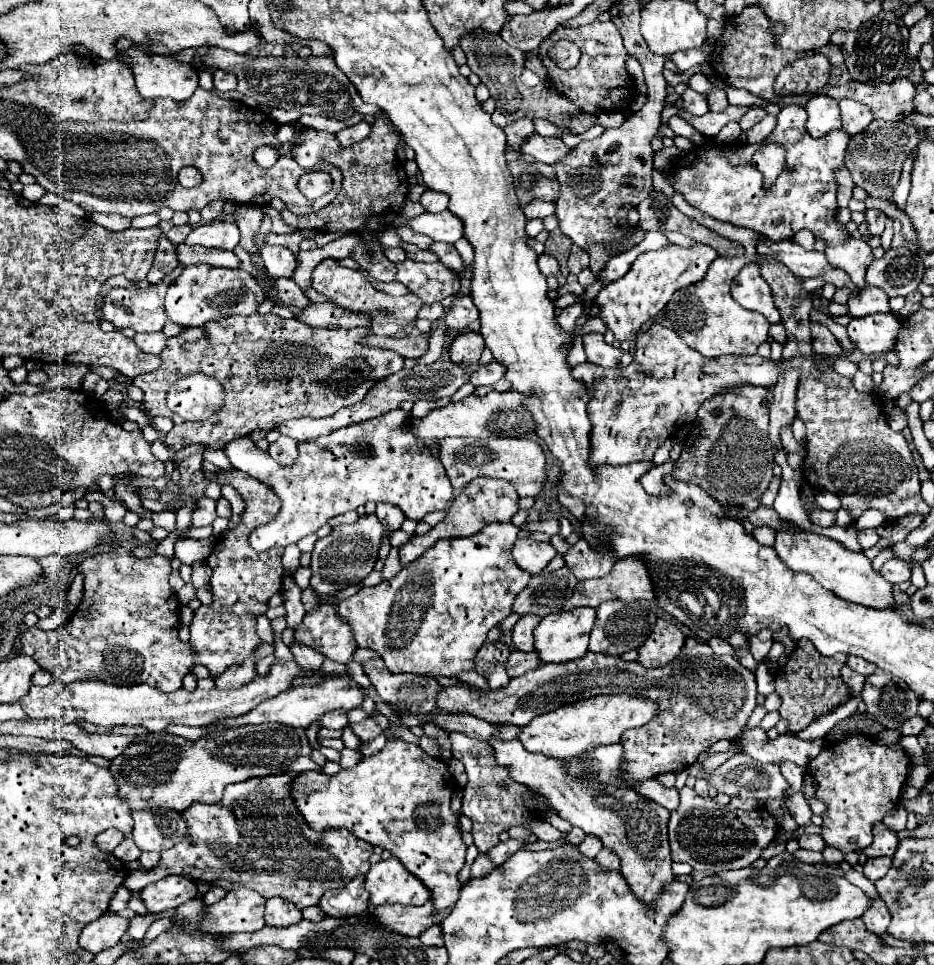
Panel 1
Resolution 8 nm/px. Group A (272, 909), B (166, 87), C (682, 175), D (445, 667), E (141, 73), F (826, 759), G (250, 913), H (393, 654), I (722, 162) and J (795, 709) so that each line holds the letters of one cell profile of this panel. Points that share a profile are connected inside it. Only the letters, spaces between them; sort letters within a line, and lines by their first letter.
A
B E
C I
D H
F
G
J

